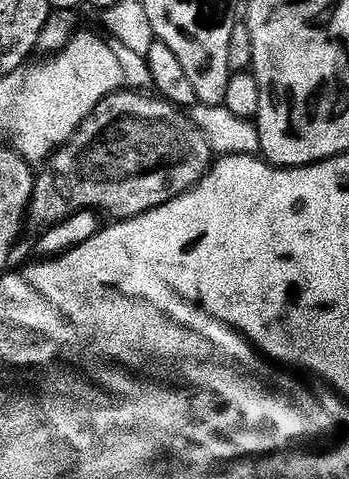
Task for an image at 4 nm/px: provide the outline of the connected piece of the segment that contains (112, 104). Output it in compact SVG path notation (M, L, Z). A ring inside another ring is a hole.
M120 90L110 92L105 99L100 101L96 108L83 120L83 124L63 143L60 148L55 149L49 157L49 162L44 163L38 169L35 178L35 189L31 198L31 207L29 209L30 223L43 224L42 226L59 226L65 218L69 218L73 213L80 212L83 208L90 208L93 212L111 215L112 221L128 220L137 214L145 214L173 198L177 198L183 192L188 192L202 176L204 176L212 166L213 153L206 141L206 131L199 128L190 120L188 113L175 104L170 104L168 100L163 99L158 94L148 94L146 91Z

